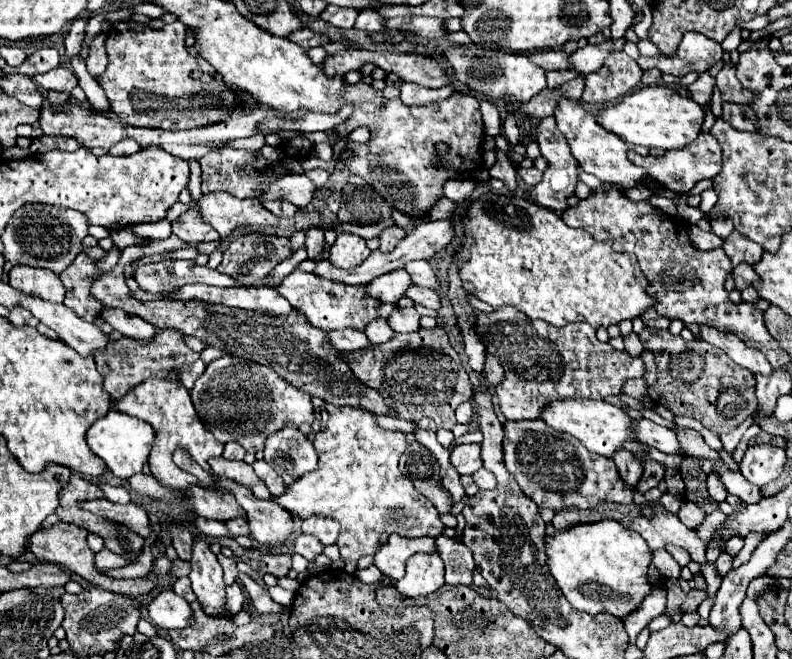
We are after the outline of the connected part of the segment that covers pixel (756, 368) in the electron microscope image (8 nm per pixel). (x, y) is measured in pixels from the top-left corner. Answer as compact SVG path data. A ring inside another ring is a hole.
M701 325L701 339L715 345L717 349L723 349L737 365L749 369L751 373L771 375L771 367L769 367L769 361L765 359L765 355L749 349L745 343L741 343L737 339L737 335L729 335L727 331L717 331L713 327Z

